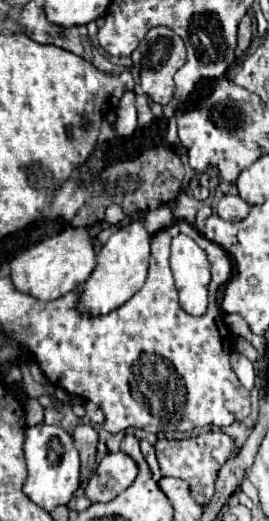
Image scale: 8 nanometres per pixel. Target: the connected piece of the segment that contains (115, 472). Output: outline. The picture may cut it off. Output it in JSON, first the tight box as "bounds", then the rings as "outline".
{"bounds":[85,451,137,503],"outline":[[[123,451],[107,453],[95,475],[89,479],[85,497],[97,503],[105,503],[115,499],[121,491],[125,491],[137,477],[137,463]]]}

